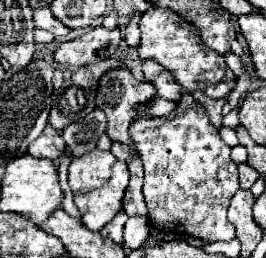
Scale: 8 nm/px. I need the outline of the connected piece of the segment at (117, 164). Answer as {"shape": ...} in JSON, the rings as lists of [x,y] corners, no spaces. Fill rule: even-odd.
{"shape":[[[95,148],[93,152],[87,152],[87,156],[73,160],[69,166],[69,186],[75,198],[75,206],[79,208],[81,222],[93,232],[101,230],[121,210],[121,200],[127,184],[129,184],[127,164],[117,160],[111,152]]]}

